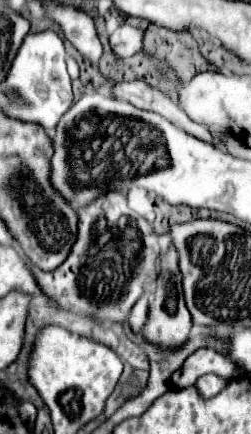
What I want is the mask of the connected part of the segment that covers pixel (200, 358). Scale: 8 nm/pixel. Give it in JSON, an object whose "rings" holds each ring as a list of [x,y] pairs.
{"rings":[[[199,348],[172,374],[171,381],[177,388],[185,388],[185,386],[193,386],[203,374],[209,372],[229,380],[233,370],[235,370],[233,364],[229,364],[229,360],[219,356],[215,350]]]}

